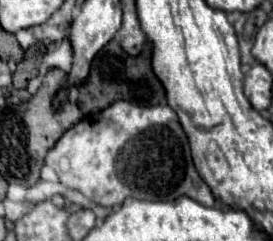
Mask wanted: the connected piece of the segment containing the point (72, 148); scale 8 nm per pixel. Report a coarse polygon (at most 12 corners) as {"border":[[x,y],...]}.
{"border":[[118,100],[48,152],[98,206],[216,204],[168,104]]}

